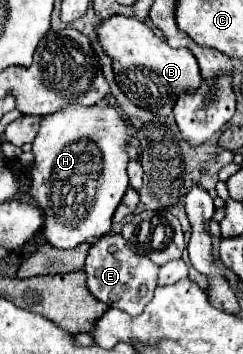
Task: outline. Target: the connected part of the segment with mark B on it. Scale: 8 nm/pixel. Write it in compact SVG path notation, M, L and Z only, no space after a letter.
M111 16L101 22L97 34L103 50L113 58L119 88L123 88L123 94L143 110L161 112L167 116L171 114L179 94L195 92L203 80L195 56L187 48L173 50L165 40L157 38L145 22L125 16Z

